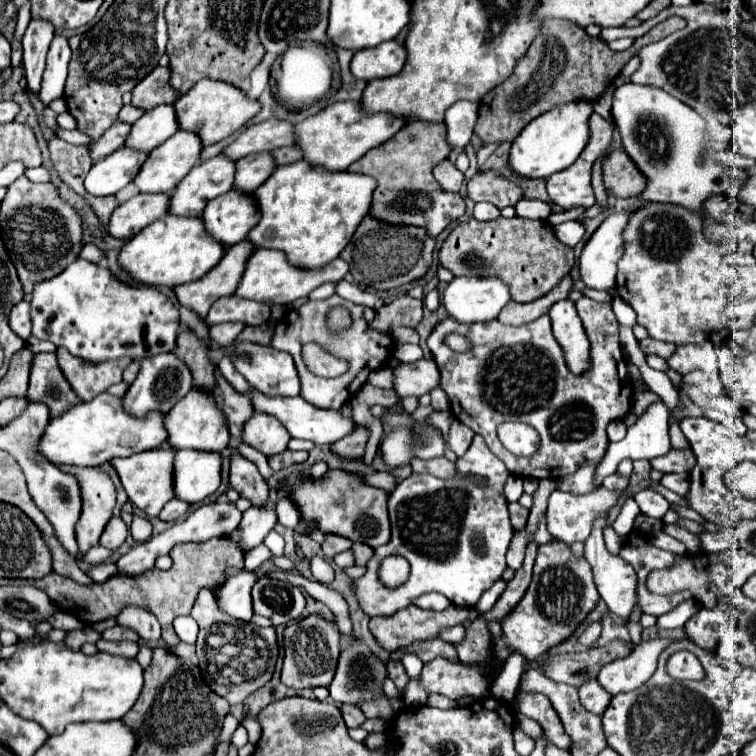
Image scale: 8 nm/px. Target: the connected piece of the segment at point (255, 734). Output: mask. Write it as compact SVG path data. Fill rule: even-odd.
M245 717L241 723L247 727L247 733L249 733L249 743L253 743L253 745L255 745L255 743L259 741L259 737L261 737L261 727L259 727L257 719L253 719L253 717Z

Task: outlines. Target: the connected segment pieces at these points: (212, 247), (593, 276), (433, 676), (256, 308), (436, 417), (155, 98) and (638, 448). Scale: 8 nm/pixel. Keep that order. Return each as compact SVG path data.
M165 215L147 225L119 251L119 267L135 281L153 287L177 287L201 279L225 255L223 245L211 239L199 217L171 217Z
M631 211L609 215L585 243L579 257L579 273L587 287L597 291L611 291L615 287L617 261L623 255L621 231Z
M435 659L425 663L423 679L415 685L409 681L405 689L405 705L415 707L427 703L429 693L441 693L449 699L455 697L485 697L489 691L489 675L483 667L451 663L447 659Z
M223 297L217 299L205 317L205 323L211 327L215 323L223 321L241 321L247 325L263 325L271 319L271 305L257 303L257 301L245 301L239 297Z
M447 410L447 411L442 411L442 412L434 412L430 414L427 417L427 419L429 419L428 421L433 426L438 428L442 432L443 435L447 435L451 427L451 424L453 422L453 420L449 420L449 419L455 419L455 416L451 412L451 410Z
M157 65L139 85L133 89L133 105L143 111L151 111L157 105L173 105L179 99L179 91L169 85L169 67Z
M657 399L655 403L651 403L651 405L645 409L643 415L639 415L639 419L635 421L635 425L629 427L629 431L627 431L627 435L625 435L623 441L609 445L609 449L607 449L603 461L599 463L599 469L597 469L597 473L595 473L595 483L601 483L607 475L615 473L617 465L619 465L623 459L631 459L631 461L640 459L651 460L653 459L653 457L651 457L653 453L657 453L657 455L667 453L669 447L671 447L671 443L669 443L669 433L667 433L667 421L669 421L669 409L667 409L665 401Z

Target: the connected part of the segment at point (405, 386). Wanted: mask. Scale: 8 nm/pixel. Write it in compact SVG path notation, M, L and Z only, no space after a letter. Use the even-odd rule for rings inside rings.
M419 359L415 363L397 361L397 365L387 363L393 371L393 391L399 401L393 407L387 407L385 413L401 413L405 397L421 397L439 385L439 369L433 359Z

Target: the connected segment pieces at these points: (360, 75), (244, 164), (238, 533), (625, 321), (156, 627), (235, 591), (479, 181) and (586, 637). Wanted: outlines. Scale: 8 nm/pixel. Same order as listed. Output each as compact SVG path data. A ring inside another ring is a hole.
M387 41L379 49L363 49L351 59L351 73L355 79L373 81L397 75L405 65L405 47L397 41Z
M253 153L243 159L237 159L233 189L251 195L273 173L273 169L275 163L271 161L271 153Z
M271 489L269 497L271 497L271 505L267 505L263 509L249 507L245 511L239 527L235 529L235 533L231 533L231 541L235 545L239 545L243 553L249 553L257 545L261 545L263 539L267 537L267 533L277 523L277 517L275 517L275 511L273 511L273 501L277 499L277 493Z
M619 296L613 298L612 301L613 311L617 317L617 321L624 326L632 328L637 323L637 317L635 317L635 311L623 301Z
M127 607L123 613L119 613L117 623L123 627L133 629L141 641L145 643L157 643L161 639L161 625L155 619L155 615L147 613L145 609L139 607Z
M243 571L235 577L229 577L217 591L215 591L215 603L217 607L227 613L233 619L239 621L251 621L253 609L251 609L251 585L257 577L251 571Z
M495 171L477 173L467 183L467 193L475 203L489 201L499 209L503 209L507 205L515 205L523 197L521 189L517 185L499 177L499 173L495 173Z
M600 623L589 624L579 641L582 641L582 645L591 648L599 638L601 630Z

